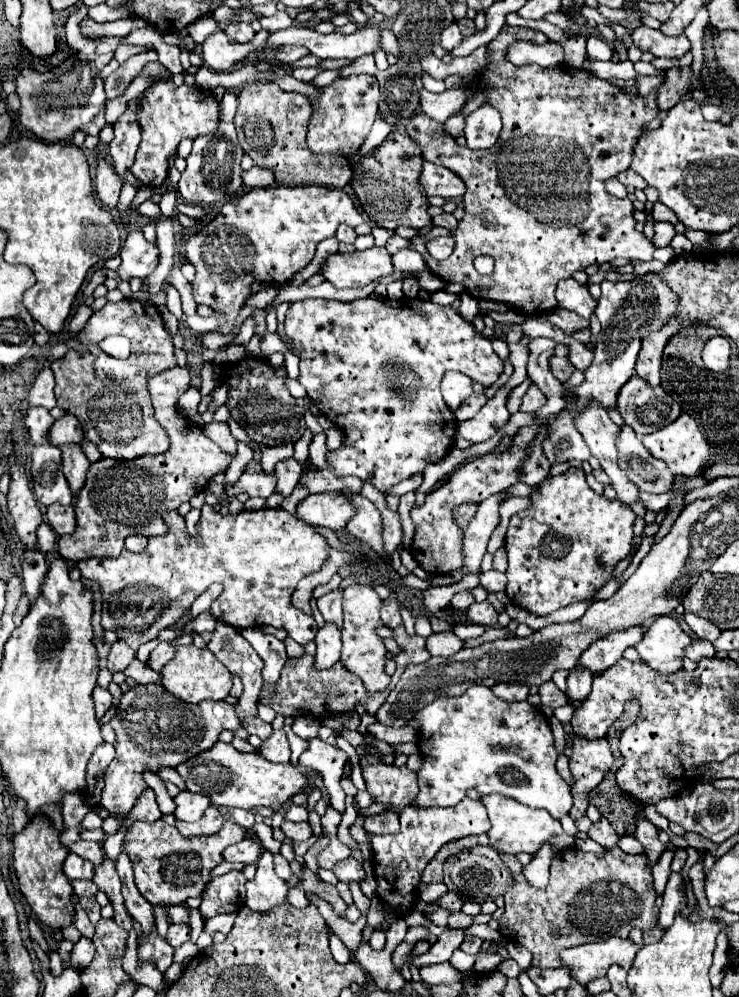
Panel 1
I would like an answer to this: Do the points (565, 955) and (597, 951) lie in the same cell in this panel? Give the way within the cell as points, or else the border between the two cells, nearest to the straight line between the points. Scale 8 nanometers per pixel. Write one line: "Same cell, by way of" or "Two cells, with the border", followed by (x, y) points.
Same cell, by way of (596, 956)

